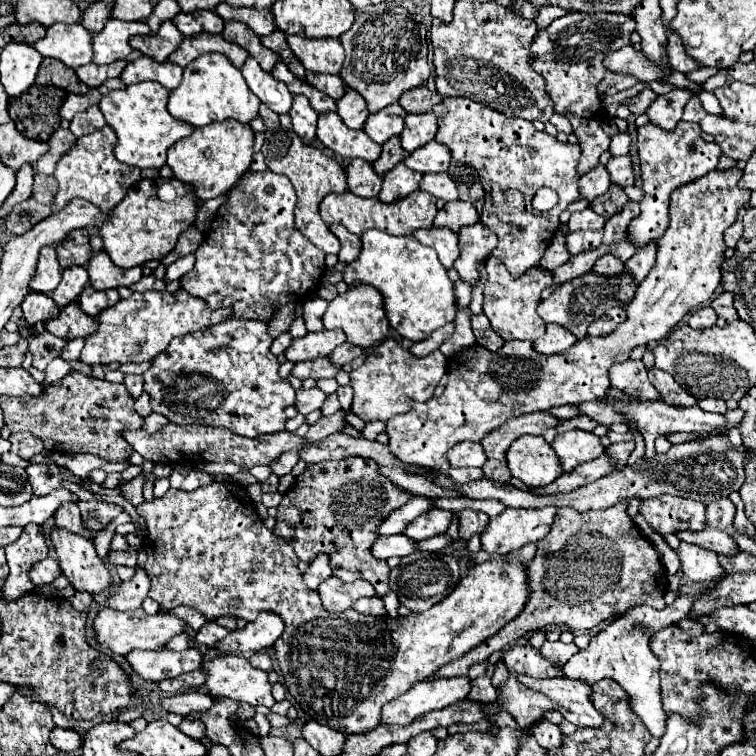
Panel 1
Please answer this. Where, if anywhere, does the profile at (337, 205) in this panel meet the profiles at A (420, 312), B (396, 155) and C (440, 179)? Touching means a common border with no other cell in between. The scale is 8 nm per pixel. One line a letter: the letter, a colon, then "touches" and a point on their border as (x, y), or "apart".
A: touches (385, 232)
B: apart
C: touches (428, 192)

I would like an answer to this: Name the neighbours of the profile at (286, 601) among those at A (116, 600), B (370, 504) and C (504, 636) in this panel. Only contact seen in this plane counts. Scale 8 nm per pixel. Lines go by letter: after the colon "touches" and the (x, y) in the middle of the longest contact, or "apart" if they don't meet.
A: touches (149, 581)
B: touches (287, 543)
C: touches (495, 632)

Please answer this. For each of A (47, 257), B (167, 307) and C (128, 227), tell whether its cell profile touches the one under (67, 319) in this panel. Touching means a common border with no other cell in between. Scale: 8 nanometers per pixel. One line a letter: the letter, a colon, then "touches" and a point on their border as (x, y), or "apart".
A: apart
B: touches (96, 329)
C: apart

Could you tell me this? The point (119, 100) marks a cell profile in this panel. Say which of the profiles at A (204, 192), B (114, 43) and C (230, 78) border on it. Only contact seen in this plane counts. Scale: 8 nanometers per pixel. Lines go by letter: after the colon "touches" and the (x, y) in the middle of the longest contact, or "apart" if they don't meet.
A: touches (176, 142)
B: apart
C: touches (173, 116)

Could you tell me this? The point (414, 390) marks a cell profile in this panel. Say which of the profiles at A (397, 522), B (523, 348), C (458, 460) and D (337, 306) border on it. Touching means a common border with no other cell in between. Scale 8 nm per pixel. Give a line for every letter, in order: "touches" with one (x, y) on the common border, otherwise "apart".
A: apart
B: touches (410, 409)
C: apart
D: touches (376, 344)

